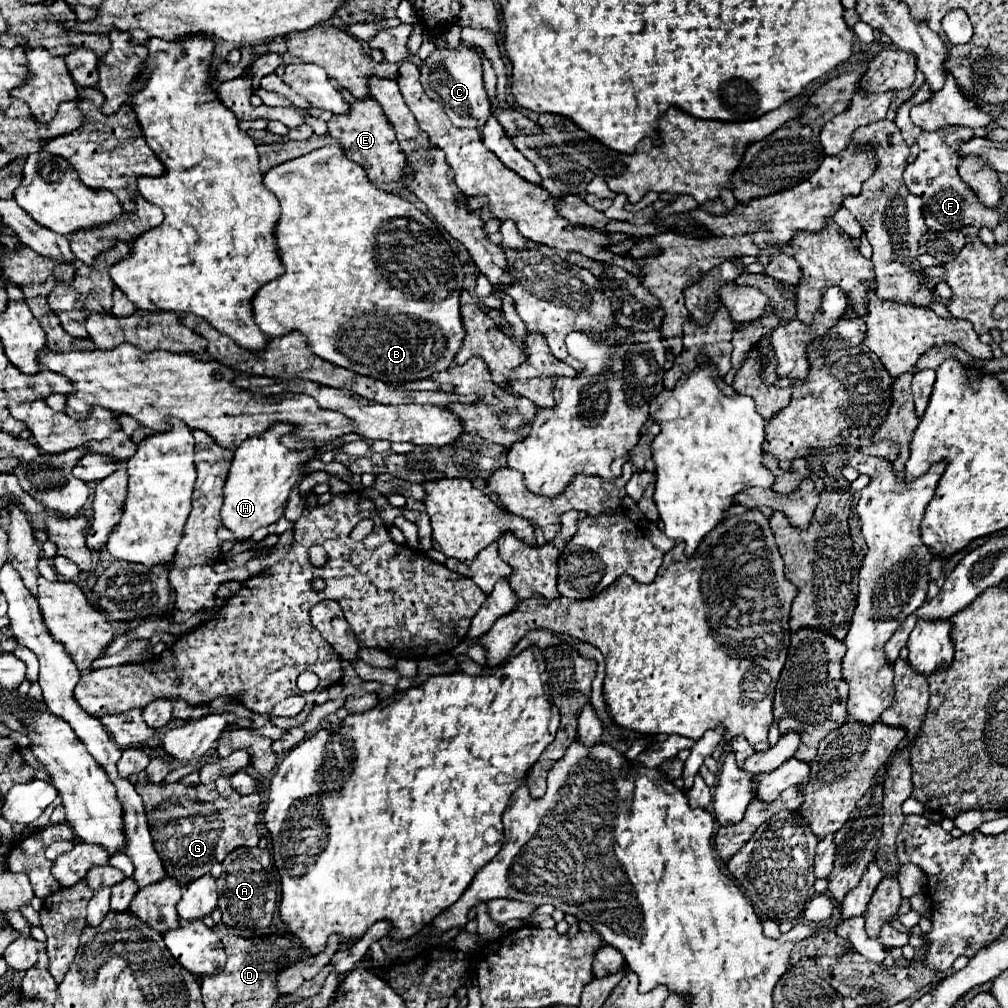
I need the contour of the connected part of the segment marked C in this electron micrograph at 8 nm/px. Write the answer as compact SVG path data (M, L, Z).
M457 45L455 49L449 47L437 47L421 65L421 85L429 99L437 101L451 123L455 127L481 127L487 121L487 115L491 113L491 105L487 101L485 89L483 89L483 75L481 75L481 57L477 53L477 47L469 45Z

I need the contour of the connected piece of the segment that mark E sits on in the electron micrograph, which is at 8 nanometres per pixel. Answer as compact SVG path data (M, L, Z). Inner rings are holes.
M339 87L339 91L341 91L343 99L347 103L351 103L351 111L333 115L327 121L327 135L333 137L343 147L345 155L351 161L357 161L359 165L363 165L363 169L367 171L369 179L375 185L383 185L383 183L389 183L389 181L401 181L405 173L409 175L411 169L407 169L407 165L405 165L405 155L397 145L395 131L389 125L387 117L383 115L379 103L373 97L357 99L347 89L341 89L341 87Z

